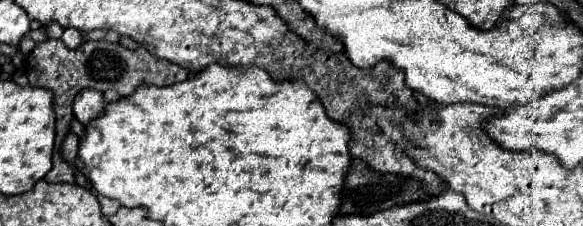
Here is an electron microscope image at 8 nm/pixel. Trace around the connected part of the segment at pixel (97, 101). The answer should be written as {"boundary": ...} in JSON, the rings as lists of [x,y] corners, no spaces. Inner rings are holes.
{"boundary":[[[84,89],[74,99],[74,115],[82,125],[88,125],[96,117],[100,117],[104,113],[104,107],[106,107],[106,101],[102,93],[94,89]]]}

